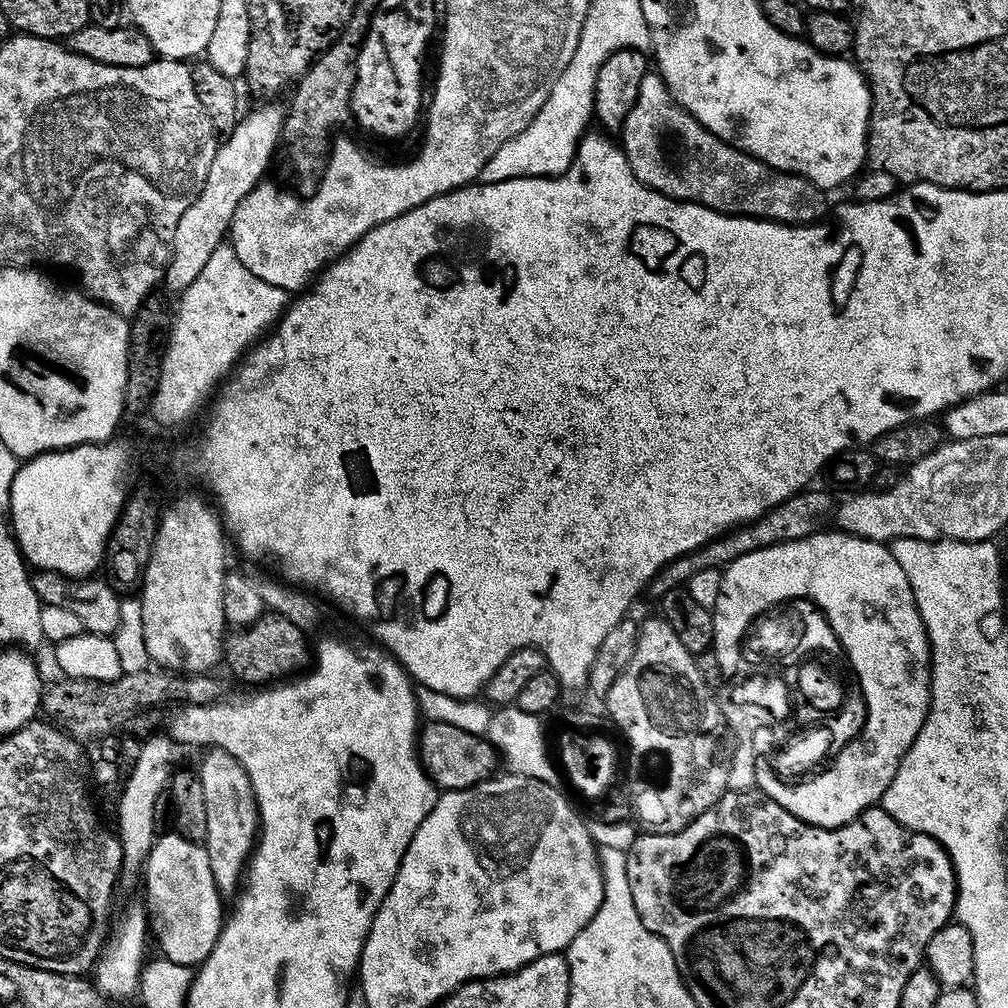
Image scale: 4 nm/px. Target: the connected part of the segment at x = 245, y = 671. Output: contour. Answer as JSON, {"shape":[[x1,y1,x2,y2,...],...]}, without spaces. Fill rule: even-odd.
{"shape":[[265,611,252,625,227,633,222,653,222,664,223,667,228,667,228,672,234,679,241,680,244,684,264,686,269,682,280,682,293,674,299,673,309,663,310,644,308,648,308,640,309,637,306,633,294,626,294,622,290,622,290,618,286,618,277,612]]}

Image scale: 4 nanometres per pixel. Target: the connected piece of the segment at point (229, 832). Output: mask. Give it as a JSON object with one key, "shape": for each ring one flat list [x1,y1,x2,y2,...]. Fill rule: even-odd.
{"shape":[[208,750,200,760,198,775,202,782,202,798,206,801,206,838,203,845,210,858,210,874,214,874,216,889,221,894,235,893,242,880,242,873,252,855,260,826,260,813,256,810,256,799,252,787,248,785,248,776,243,766,232,756,226,756,219,750]]}

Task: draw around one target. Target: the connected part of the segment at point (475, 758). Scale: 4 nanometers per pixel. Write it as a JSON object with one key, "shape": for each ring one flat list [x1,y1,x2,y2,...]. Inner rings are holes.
{"shape":[[428,722,419,729,418,755,429,780,437,789,449,792,472,788,484,780,492,779,498,772,498,753,495,746,483,735,459,729,448,722]]}

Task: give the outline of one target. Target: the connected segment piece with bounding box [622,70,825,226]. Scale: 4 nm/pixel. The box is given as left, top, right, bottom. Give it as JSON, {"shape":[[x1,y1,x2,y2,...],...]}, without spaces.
{"shape":[[650,70,642,78,638,98,630,114,624,119,622,135,624,135,624,140,622,139,624,156,628,159,630,170,647,188,653,188,655,192,663,192,675,200,705,204,707,208,722,212,726,216,751,216,758,220,775,220,778,224,795,226,801,222,812,222,823,217,820,215,824,212,825,193,821,189,802,176,771,168,766,162,710,134,706,126,699,124,681,104,673,100,666,82,655,70]]}

